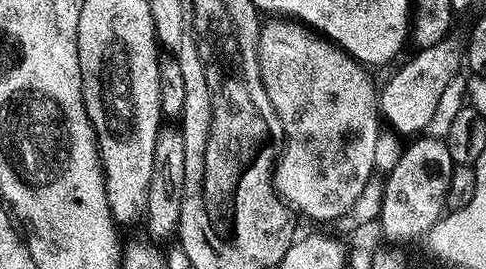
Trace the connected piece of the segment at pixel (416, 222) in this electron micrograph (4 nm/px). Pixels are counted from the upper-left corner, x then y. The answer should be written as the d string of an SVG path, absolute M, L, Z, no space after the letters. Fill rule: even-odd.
M431 134L414 139L409 148L400 156L389 176L384 179L384 196L382 208L377 219L382 234L397 246L403 243L421 239L428 235L430 228L440 221L446 209L446 194L450 190L451 176L453 175L456 162L451 156L448 143L441 137L433 138Z

